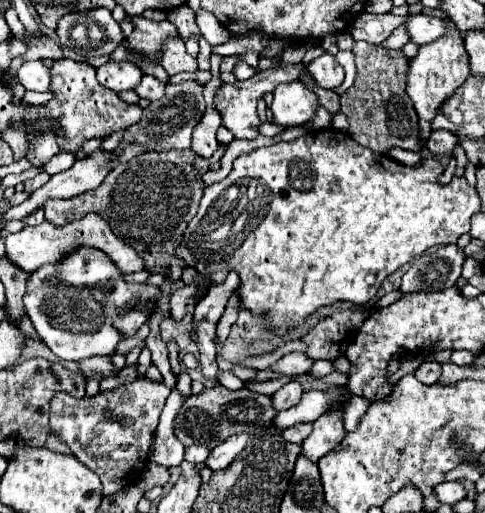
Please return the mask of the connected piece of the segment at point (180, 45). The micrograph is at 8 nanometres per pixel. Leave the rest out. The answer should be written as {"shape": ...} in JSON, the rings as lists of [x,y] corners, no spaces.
{"shape":[[[170,40],[166,46],[164,46],[164,56],[162,56],[162,66],[164,70],[174,76],[178,72],[196,72],[198,70],[198,64],[196,64],[196,58],[192,58],[186,48],[184,48],[184,42],[182,40]]]}

